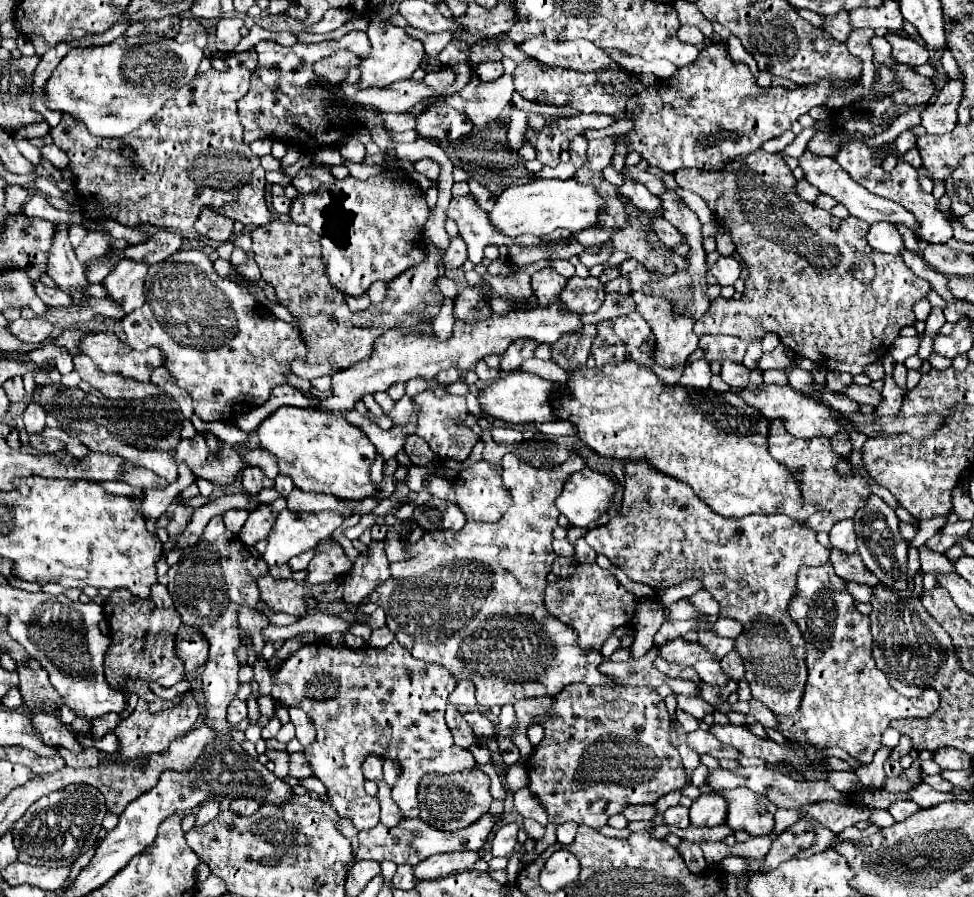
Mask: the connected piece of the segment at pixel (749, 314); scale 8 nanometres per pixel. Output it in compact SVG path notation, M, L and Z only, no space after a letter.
M758 150L746 162L730 164L724 172L682 168L682 172L676 172L676 182L680 188L696 192L708 204L716 220L730 230L736 252L742 256L744 264L750 266L742 298L716 298L710 305L710 312L694 324L696 336L730 334L752 342L772 332L794 354L806 356L826 370L862 374L868 364L878 362L890 352L892 342L904 326L912 326L916 322L912 304L926 298L930 284L918 278L900 256L870 248L866 242L870 224L854 216L836 222L830 212L796 196L796 180L792 170L778 154Z

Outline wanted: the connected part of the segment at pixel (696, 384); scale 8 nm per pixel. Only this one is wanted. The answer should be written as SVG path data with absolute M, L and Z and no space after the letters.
M696 360L696 362L686 364L680 382L684 386L692 386L692 388L708 388L710 378L712 378L710 364L706 364L706 360Z

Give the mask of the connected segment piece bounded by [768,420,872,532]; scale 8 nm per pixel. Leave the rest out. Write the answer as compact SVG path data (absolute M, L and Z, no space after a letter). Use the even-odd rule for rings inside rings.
M774 420L770 424L770 448L768 450L776 460L786 464L788 468L800 470L800 474L802 474L800 488L802 488L804 500L808 504L814 504L820 508L816 516L810 516L808 520L804 520L804 524L808 524L816 532L830 532L836 522L840 522L844 518L854 518L856 510L860 510L866 504L868 496L872 494L868 482L858 468L853 467L852 474L847 477L838 474L836 463L840 456L834 453L830 441L825 437L800 440L786 432L782 420Z

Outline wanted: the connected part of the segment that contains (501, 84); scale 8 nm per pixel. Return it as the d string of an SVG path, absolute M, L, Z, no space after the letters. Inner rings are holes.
M510 58L502 60L504 74L490 82L480 82L476 86L476 100L466 102L464 112L474 122L476 128L484 128L498 120L500 112L510 104L510 98L514 94L512 86L512 72L510 68L516 68L516 62Z

